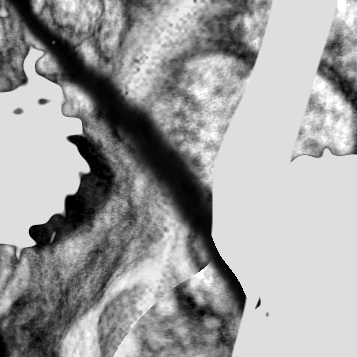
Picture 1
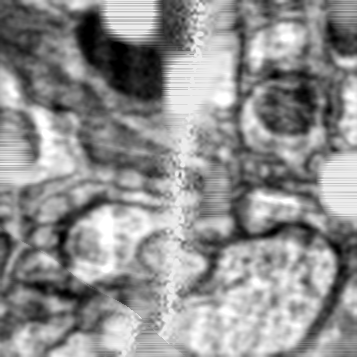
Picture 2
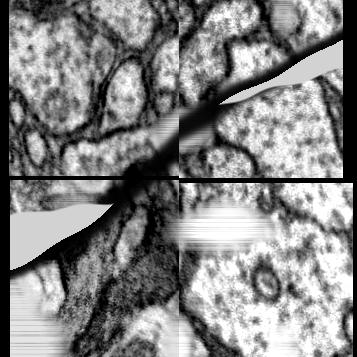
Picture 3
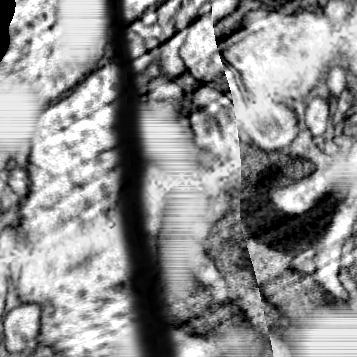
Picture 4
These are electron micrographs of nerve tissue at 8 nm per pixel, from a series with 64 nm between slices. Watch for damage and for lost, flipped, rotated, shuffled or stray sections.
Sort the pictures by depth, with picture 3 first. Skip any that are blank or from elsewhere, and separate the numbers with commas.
3, 4, 1, 2

